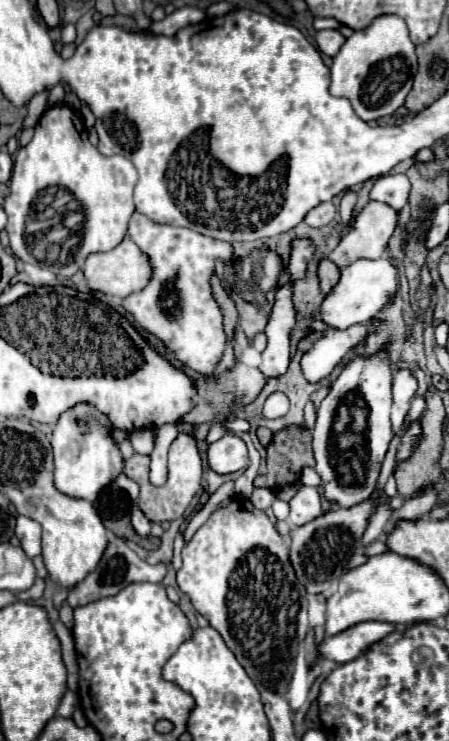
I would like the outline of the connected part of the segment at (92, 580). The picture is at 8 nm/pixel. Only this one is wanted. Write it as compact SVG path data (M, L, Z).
M114 538L104 556L102 556L102 562L98 564L98 570L94 570L94 574L90 574L90 578L86 578L86 582L80 582L78 586L74 586L74 590L70 590L68 594L68 604L72 608L78 608L78 606L86 606L90 602L96 602L96 600L102 600L102 598L108 598L108 596L114 596L118 594L122 588L126 588L130 582L162 582L162 578L166 576L168 572L168 566L164 562L158 562L158 564L148 564L144 560L140 560L128 546L126 546L126 540L124 538Z

